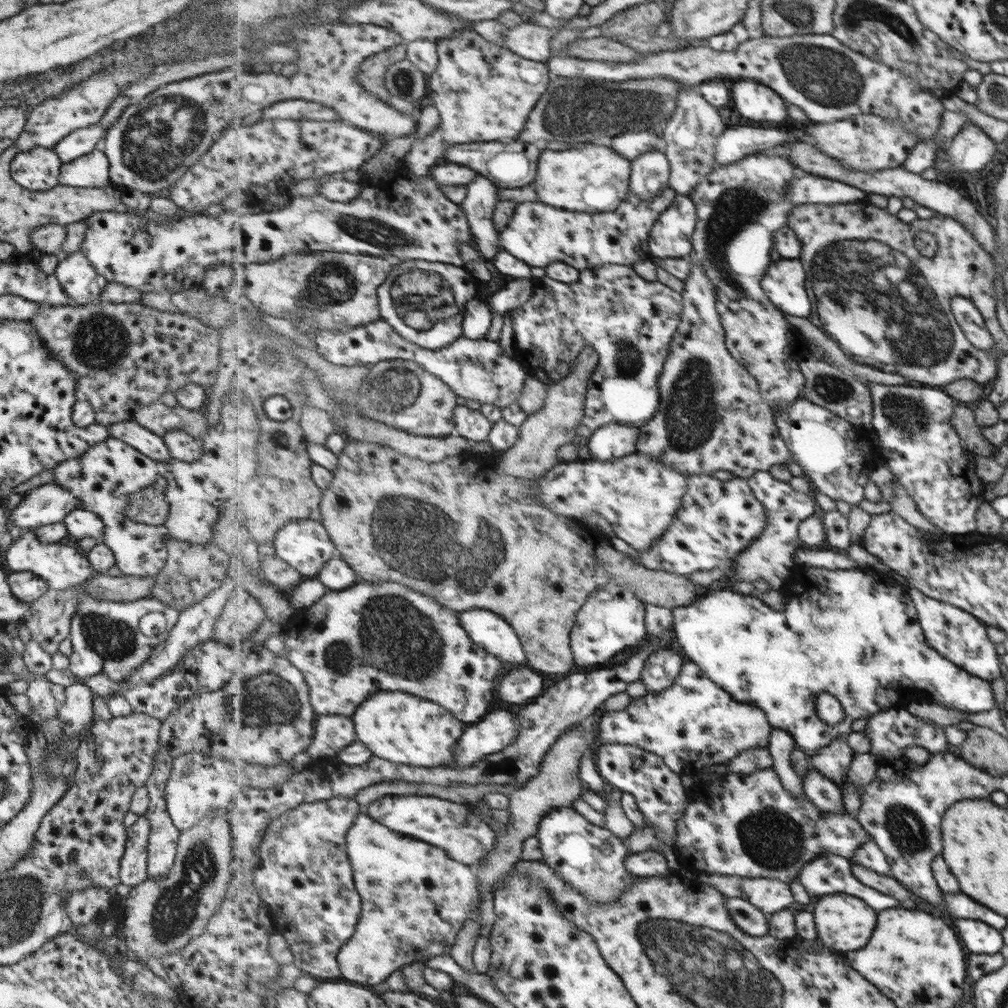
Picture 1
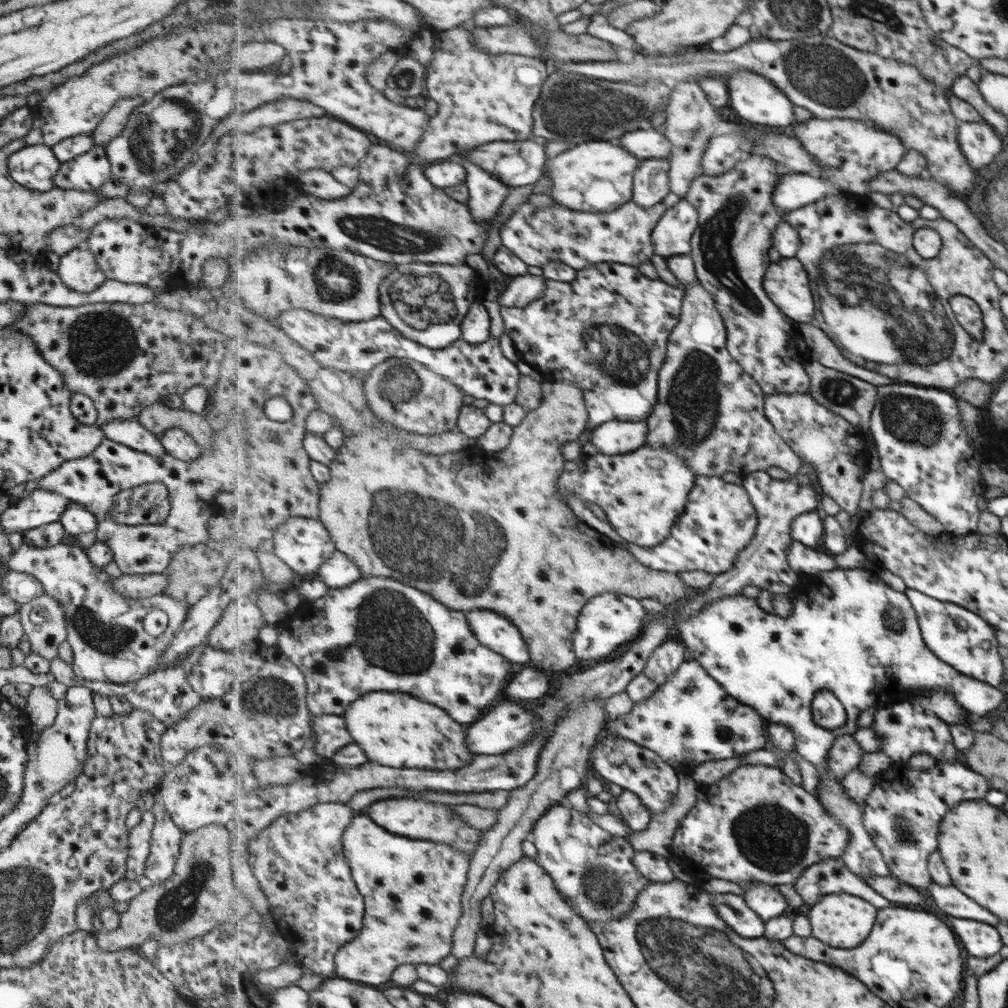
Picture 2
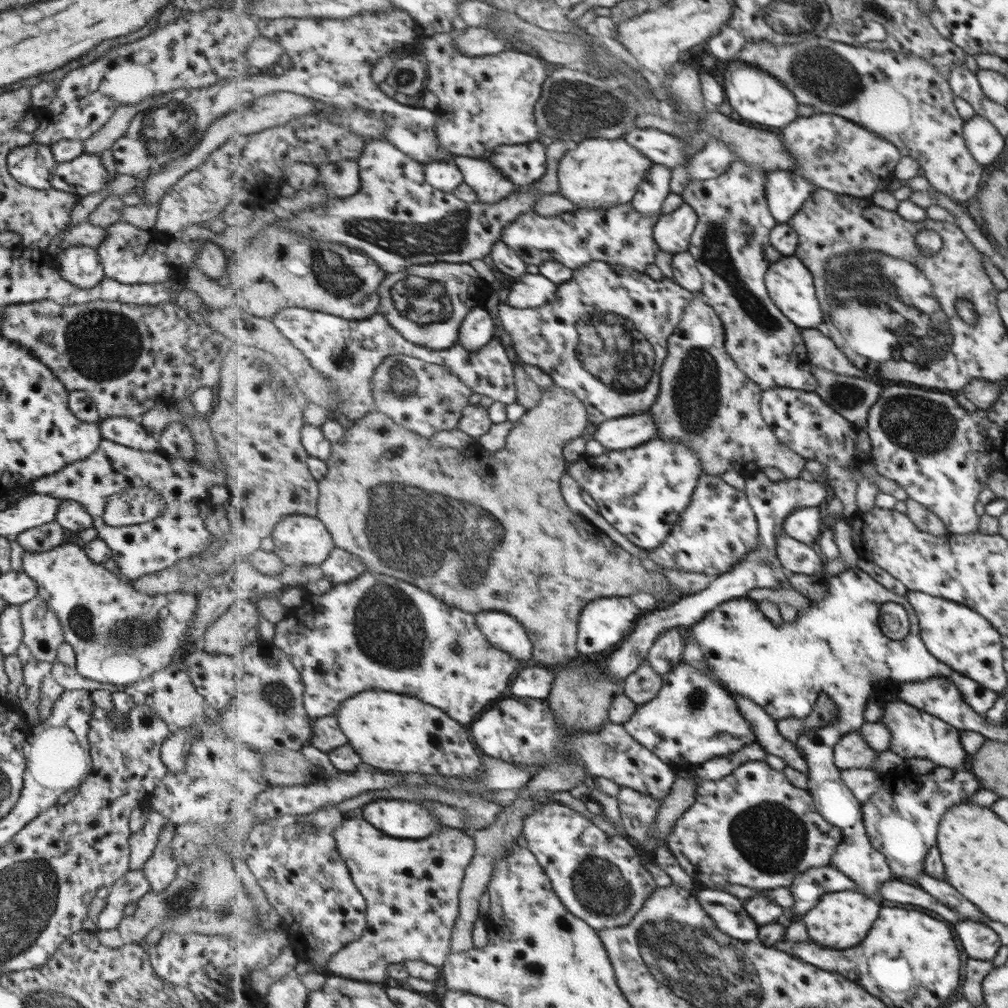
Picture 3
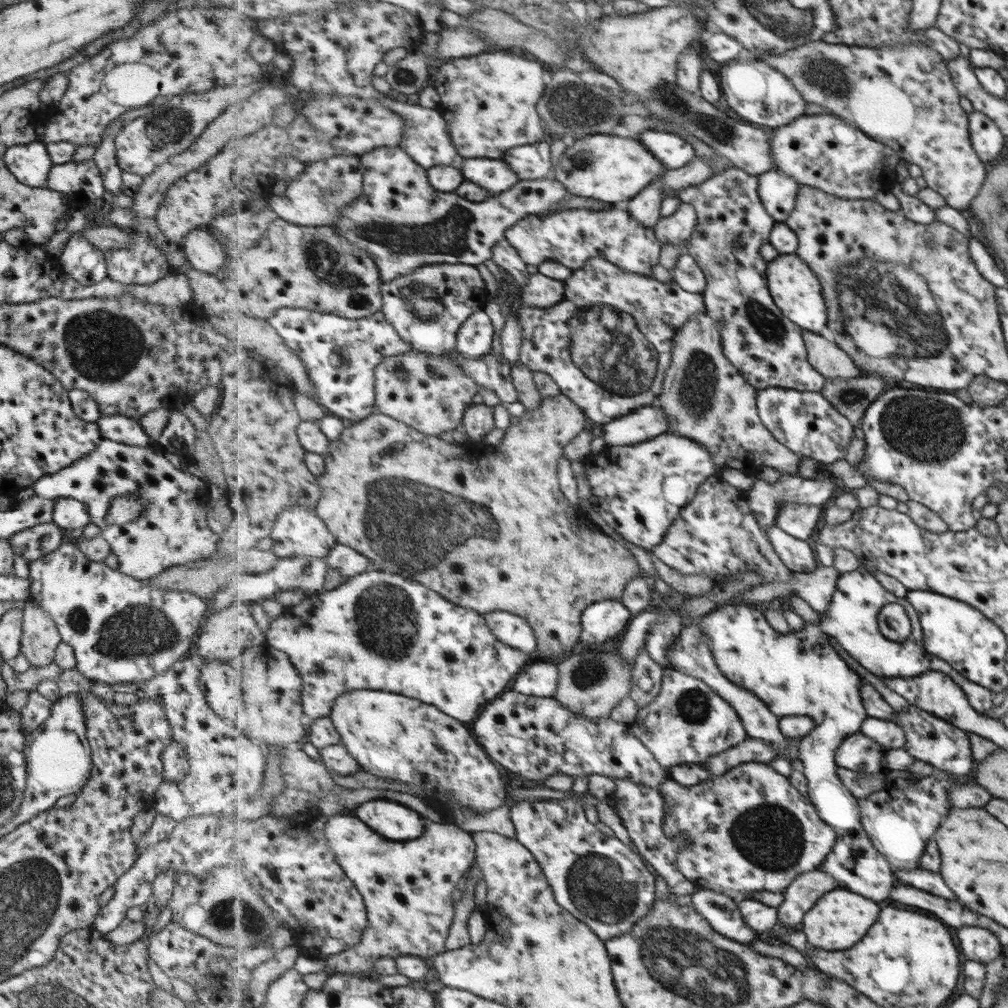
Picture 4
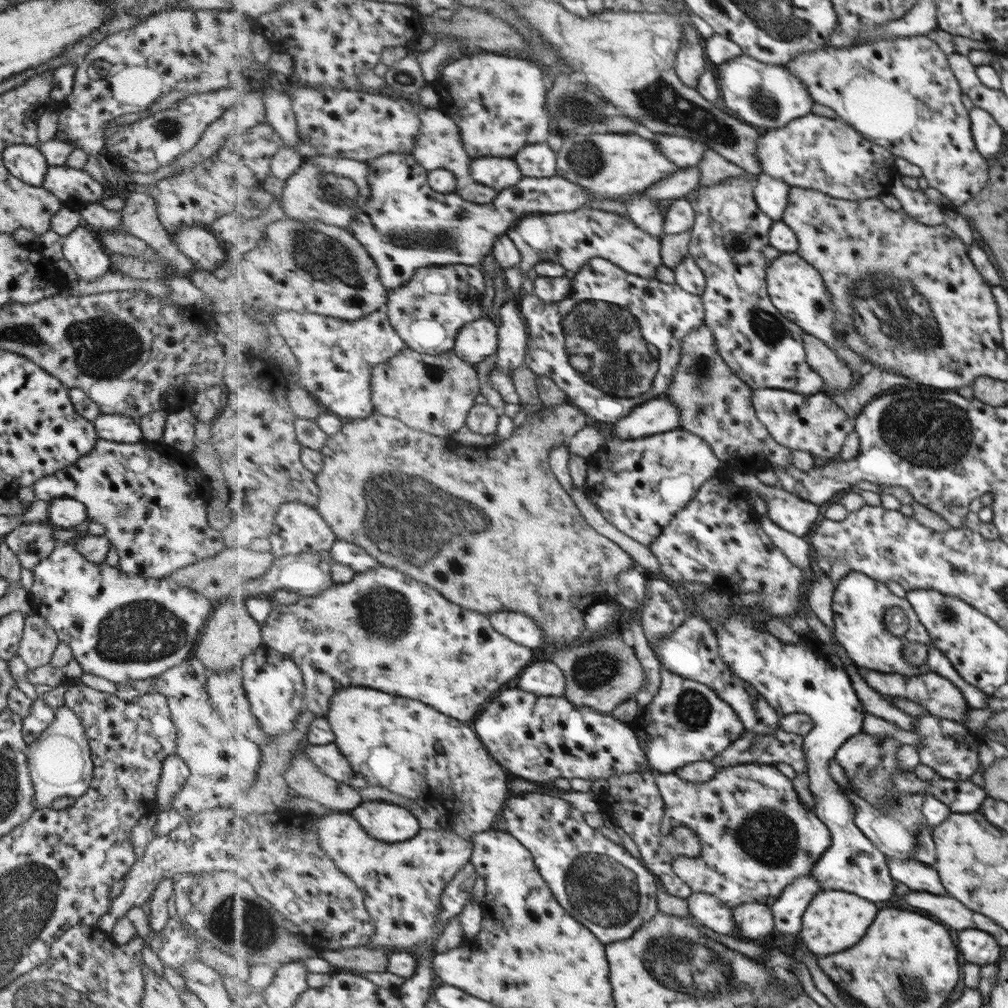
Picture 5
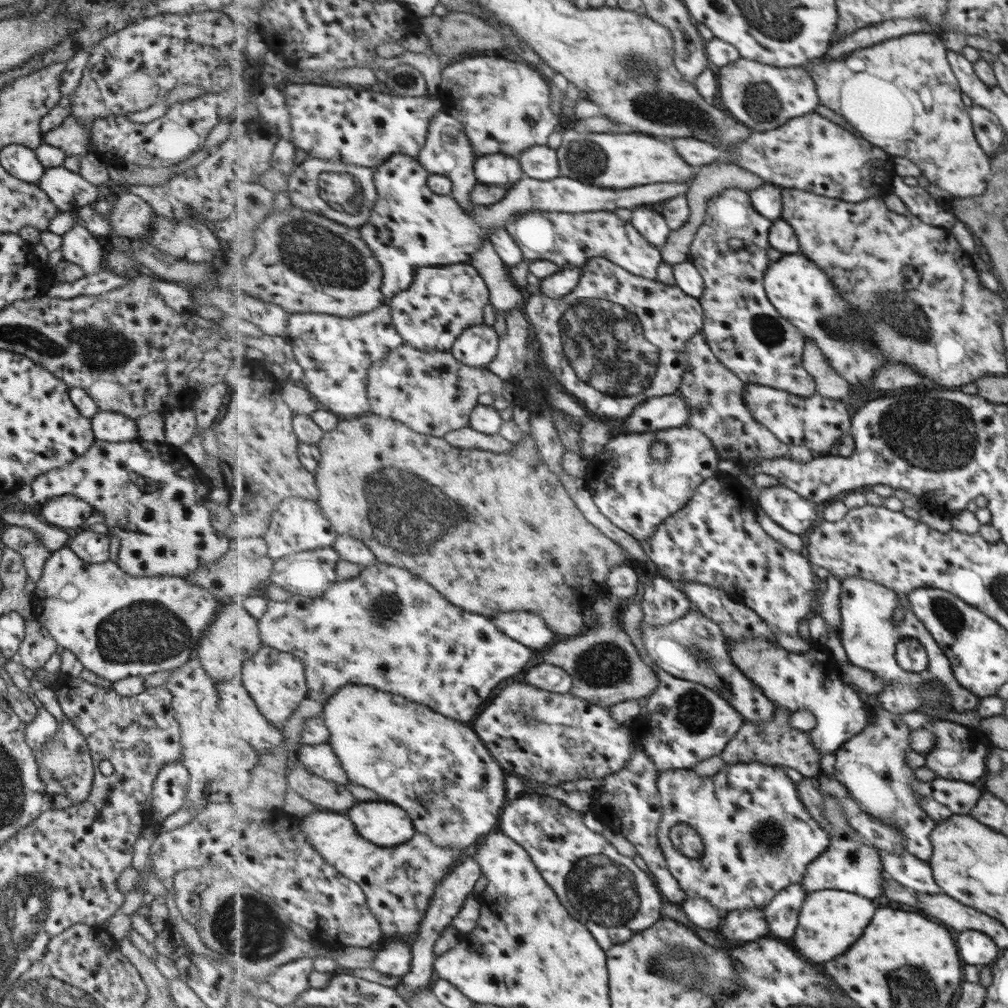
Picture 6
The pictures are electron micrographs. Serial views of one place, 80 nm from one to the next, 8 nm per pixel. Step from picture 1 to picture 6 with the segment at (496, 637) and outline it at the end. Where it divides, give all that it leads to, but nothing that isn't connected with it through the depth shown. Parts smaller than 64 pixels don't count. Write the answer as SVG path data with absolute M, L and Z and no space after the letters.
M506 612L493 619L494 623L500 627L501 632L534 650L543 649L549 642L555 640L556 633L552 631L547 620L535 612Z

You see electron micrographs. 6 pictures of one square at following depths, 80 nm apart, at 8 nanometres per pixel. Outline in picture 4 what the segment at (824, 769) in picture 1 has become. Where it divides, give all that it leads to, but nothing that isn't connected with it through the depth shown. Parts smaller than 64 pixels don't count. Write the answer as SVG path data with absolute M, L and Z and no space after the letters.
M859 731L841 743L836 752L836 763L841 768L866 775L878 773L883 769L885 752L887 748Z

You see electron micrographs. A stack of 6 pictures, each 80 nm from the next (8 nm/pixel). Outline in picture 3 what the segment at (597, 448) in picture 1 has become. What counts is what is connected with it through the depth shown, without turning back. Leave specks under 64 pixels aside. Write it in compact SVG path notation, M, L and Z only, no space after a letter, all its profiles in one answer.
M648 410L643 414L602 422L593 432L593 438L605 450L627 450L653 440L657 431L657 423Z

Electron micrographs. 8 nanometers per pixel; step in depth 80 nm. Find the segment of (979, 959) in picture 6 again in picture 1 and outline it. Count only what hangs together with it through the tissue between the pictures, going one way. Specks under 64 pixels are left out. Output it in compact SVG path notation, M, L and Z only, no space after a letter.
M955 920L955 928L970 953L996 953L1003 946L1000 932L978 920Z

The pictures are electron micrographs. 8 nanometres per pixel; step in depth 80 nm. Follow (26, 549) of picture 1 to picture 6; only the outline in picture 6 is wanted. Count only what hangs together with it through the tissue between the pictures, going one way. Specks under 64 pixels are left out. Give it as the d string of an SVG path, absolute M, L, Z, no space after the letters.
M61 547L54 550L45 560L41 567L41 574L35 587L31 592L30 606L32 607L33 618L42 624L47 632L56 642L57 648L62 647L69 650L81 663L83 669L94 672L95 676L108 680L110 683L129 676L147 676L160 670L172 670L180 667L186 660L194 657L194 650L209 626L210 620L221 608L222 601L217 600L208 590L197 586L182 577L178 576L142 576L134 577L125 574L115 563L111 561L101 561L98 563L89 563L80 559L69 547Z

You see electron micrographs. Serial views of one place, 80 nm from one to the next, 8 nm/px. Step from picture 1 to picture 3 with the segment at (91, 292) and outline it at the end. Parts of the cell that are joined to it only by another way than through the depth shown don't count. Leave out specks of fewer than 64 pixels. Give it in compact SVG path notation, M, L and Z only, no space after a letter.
M74 244L55 255L61 278L77 288L93 288L104 277L94 248Z

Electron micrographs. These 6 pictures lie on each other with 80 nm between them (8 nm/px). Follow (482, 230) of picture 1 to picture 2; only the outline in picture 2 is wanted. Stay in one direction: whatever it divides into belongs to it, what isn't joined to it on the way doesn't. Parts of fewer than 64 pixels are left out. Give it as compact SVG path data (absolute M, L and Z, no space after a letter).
M457 155L454 159L468 172L466 180L470 190L468 205L472 209L472 215L476 220L493 219L498 215L499 206L509 196L509 185L462 155Z

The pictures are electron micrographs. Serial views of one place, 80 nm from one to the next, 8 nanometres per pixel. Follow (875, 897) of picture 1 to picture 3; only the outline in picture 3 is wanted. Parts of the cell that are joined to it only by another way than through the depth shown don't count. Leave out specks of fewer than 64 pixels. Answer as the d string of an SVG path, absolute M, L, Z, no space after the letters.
M823 866L811 868L790 886L797 904L795 912L787 912L787 917L803 916L811 908L815 908L826 894L832 892L843 892L845 890L857 891L860 886L849 876L845 876L839 868L835 866Z

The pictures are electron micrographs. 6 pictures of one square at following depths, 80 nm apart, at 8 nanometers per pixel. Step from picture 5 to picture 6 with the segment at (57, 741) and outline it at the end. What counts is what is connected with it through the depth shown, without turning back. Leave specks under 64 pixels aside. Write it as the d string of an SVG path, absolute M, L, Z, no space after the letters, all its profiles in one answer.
M63 716L51 738L34 750L37 778L43 783L45 796L63 795L71 804L81 804L87 800L91 788L93 767L84 736L75 728L70 718Z

